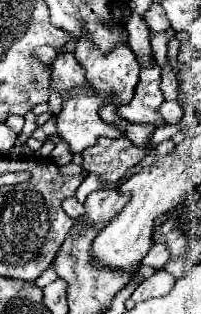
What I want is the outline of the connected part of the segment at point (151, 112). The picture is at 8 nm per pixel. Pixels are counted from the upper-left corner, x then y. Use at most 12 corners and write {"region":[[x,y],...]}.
{"region":[[159,65],[143,67],[135,97],[119,107],[131,123],[167,125]]}

